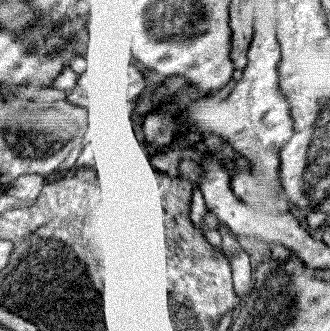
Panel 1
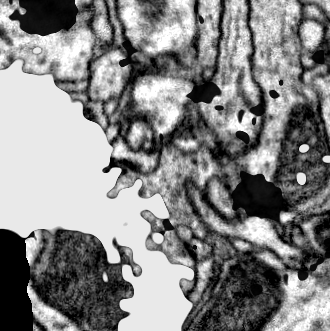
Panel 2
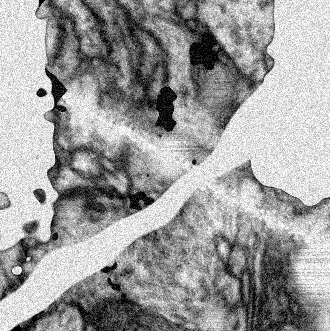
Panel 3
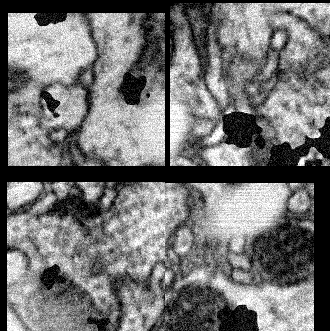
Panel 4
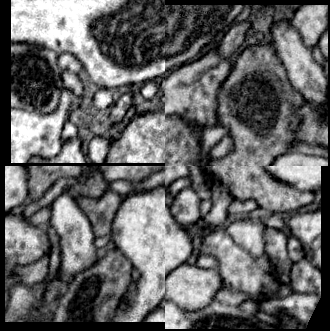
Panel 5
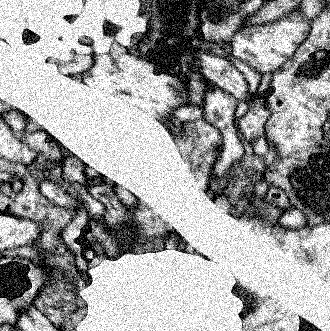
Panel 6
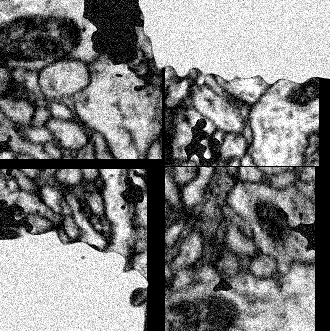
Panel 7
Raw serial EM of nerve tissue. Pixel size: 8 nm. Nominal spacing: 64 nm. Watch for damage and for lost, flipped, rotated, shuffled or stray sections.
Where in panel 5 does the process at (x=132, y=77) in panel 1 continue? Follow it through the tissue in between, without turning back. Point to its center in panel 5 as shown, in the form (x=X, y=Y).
(x=190, y=286)

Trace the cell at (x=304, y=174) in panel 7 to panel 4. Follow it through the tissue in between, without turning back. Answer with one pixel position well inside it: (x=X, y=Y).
(x=300, y=203)

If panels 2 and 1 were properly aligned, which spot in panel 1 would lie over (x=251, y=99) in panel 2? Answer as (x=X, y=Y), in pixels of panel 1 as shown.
(x=280, y=99)

